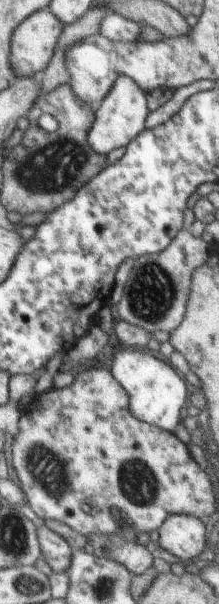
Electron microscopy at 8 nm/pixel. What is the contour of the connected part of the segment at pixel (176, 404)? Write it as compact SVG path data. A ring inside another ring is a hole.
M122 348L111 361L110 373L129 395L129 411L135 418L167 433L173 431L179 419L179 409L187 397L187 387L167 363L155 359L144 349Z

